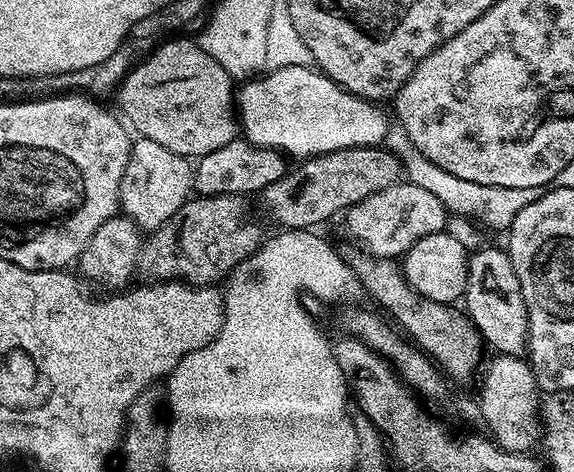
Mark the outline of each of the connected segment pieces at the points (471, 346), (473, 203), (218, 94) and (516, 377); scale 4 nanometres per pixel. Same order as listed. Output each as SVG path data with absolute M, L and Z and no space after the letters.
M351 247L343 249L342 255L344 261L354 270L357 281L381 304L381 309L388 308L384 310L387 310L391 319L421 351L427 352L453 381L468 380L476 371L481 371L486 345L484 337L469 318L467 311L436 302L415 292L406 282L403 267L395 259L369 255L359 247Z
M399 126L389 127L384 135L383 147L392 152L398 159L402 167L406 180L414 186L422 186L423 189L434 194L448 214L454 216L469 216L477 225L485 229L493 228L494 231L503 233L511 224L512 220L528 203L536 199L538 192L535 188L503 188L502 186L478 186L478 182L466 182L466 178L457 178L442 166L434 166L426 154L422 154L410 142L406 130Z
M168 38L168 41L164 45L153 47L152 51L147 56L143 57L133 67L132 71L128 73L128 77L124 80L124 83L120 85L118 89L118 97L120 96L120 108L119 111L123 114L123 117L127 120L127 123L131 126L131 129L139 137L150 142L158 142L158 146L166 146L166 150L174 150L174 154L179 156L186 156L189 158L199 158L210 154L214 150L222 150L222 146L226 146L230 141L237 139L238 136L238 112L234 107L234 88L232 92L232 84L234 84L234 78L226 70L222 70L222 66L214 58L210 58L210 54L206 54L206 50L202 50L199 43L195 39L192 40L176 40L180 38Z
M495 355L485 365L478 401L489 435L501 449L510 453L529 453L542 434L542 393L530 363L523 357Z

